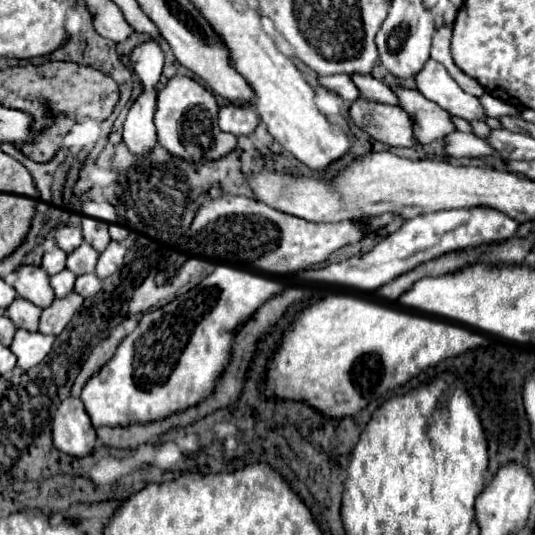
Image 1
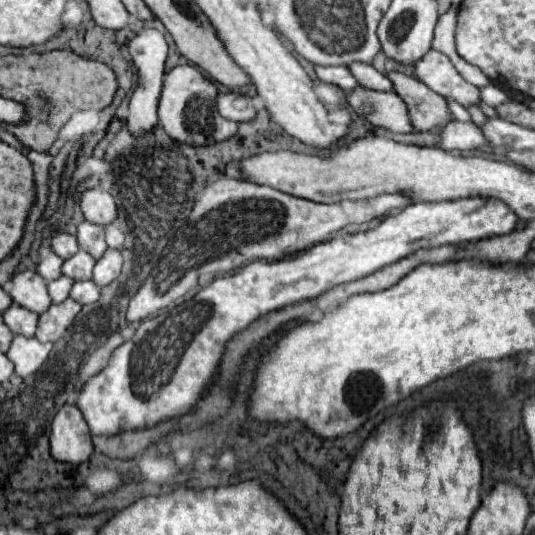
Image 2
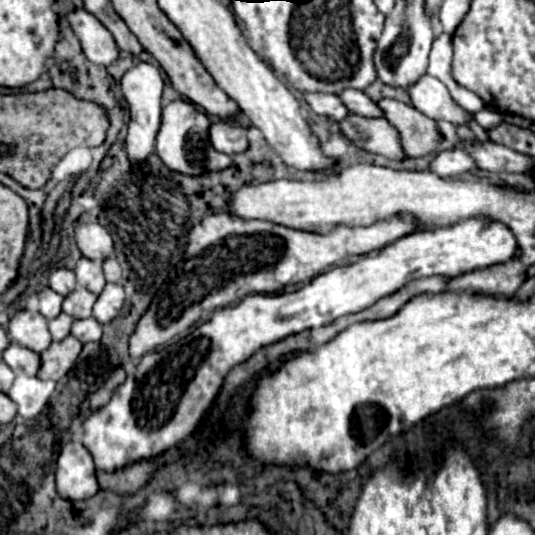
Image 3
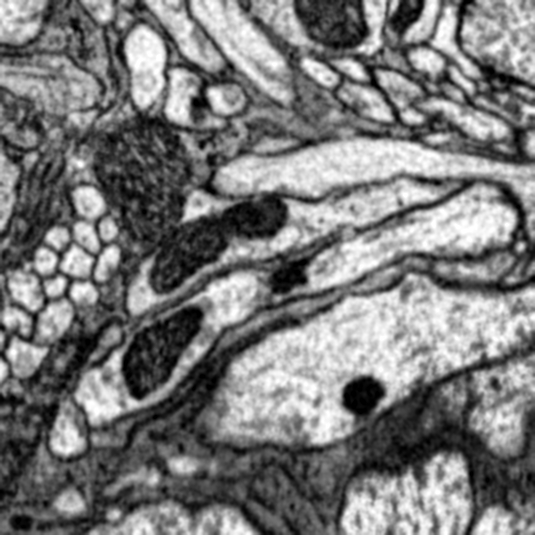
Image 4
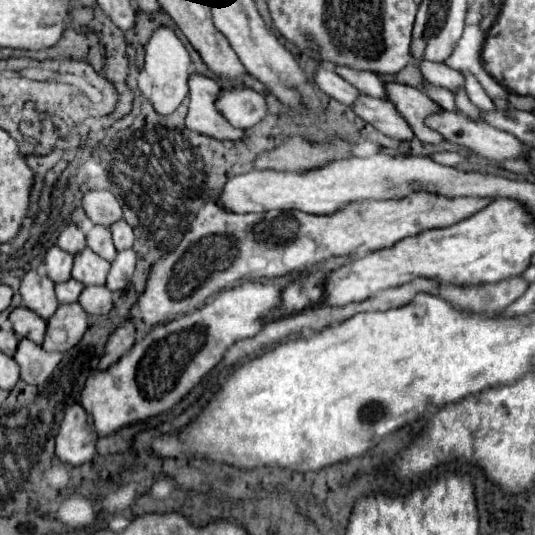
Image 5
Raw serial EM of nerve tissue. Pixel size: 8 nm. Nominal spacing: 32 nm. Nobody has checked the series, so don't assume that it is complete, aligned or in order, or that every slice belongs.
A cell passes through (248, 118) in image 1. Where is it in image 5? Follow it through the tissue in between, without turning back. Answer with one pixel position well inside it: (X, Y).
(244, 108)

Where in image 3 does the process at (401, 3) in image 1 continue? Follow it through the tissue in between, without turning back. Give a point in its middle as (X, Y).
(402, 57)

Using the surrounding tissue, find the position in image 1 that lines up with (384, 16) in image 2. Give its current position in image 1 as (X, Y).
(382, 23)

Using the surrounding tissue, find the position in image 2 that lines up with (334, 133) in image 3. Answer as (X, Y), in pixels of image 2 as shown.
(338, 103)

